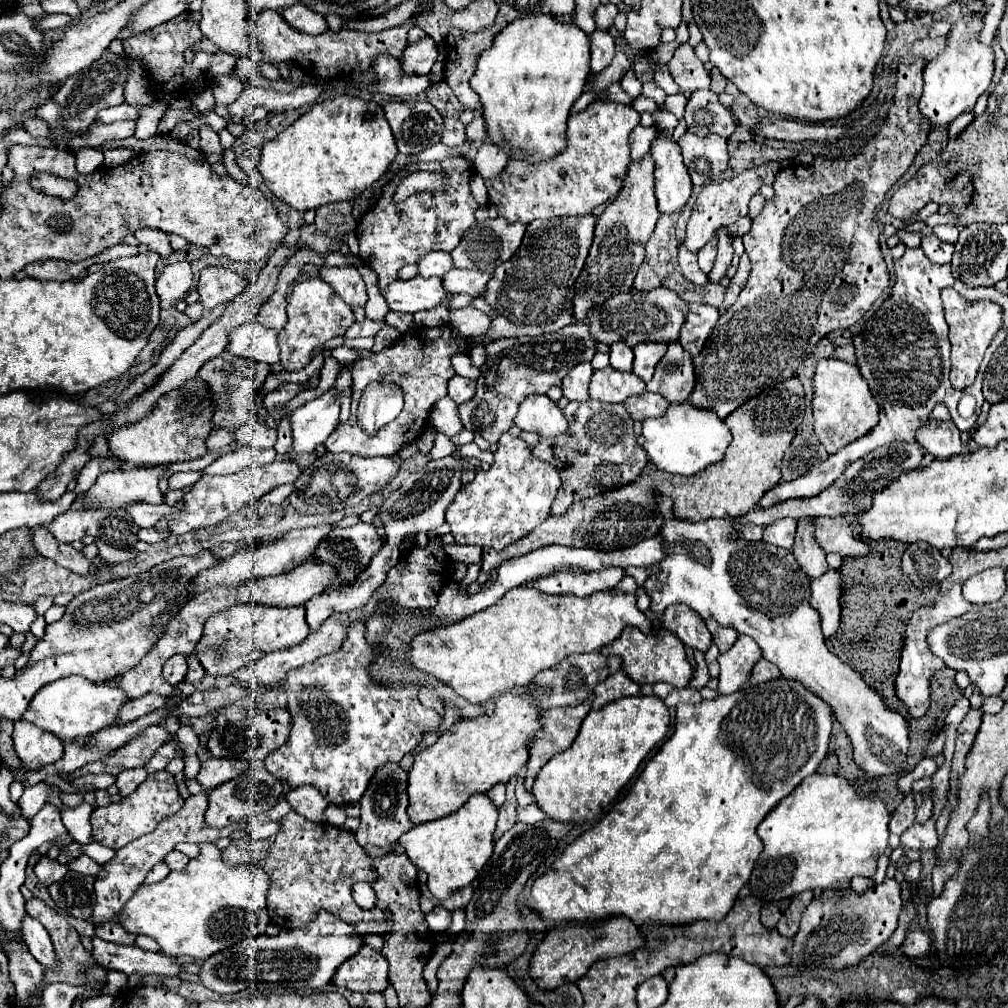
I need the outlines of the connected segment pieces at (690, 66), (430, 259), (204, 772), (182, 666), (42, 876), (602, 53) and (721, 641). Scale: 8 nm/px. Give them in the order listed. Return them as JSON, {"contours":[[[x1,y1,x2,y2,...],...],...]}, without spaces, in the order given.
{"contours":[[[684,43,676,49,672,61,668,63,674,81,680,85,680,91,710,89,710,73,704,69,702,61,696,57,694,49]],[[430,251,420,259,418,265,422,277,444,277,454,267,450,253,444,251]],[[206,759,202,763,196,779,202,785,202,789,210,791,210,789,242,775,248,767,250,767,250,763,238,761,238,759]],[[172,655,164,663,164,679,172,685,178,685,186,677,186,655]],[[42,857,36,867,34,867,34,873,38,877,38,881,44,885,44,887,50,887,52,883,60,881,64,875,66,875,68,867,66,865,60,865,58,861,54,859,48,859,48,857]],[[594,31,588,35,588,39,590,39,592,73,600,73,610,65,614,57,614,39,608,31]],[[712,619,706,621,706,625,708,625,712,639,714,639,716,647,720,649,720,653,726,653,732,647,732,643,738,639,738,631,734,631,732,627,722,627,722,625,714,623]]]}

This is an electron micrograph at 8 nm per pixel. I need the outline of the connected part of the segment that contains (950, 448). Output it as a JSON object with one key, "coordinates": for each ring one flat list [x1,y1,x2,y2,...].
{"coordinates":[[930,419,918,433,918,443,926,453,934,455,934,459,950,459,962,451,960,431,954,421,934,421]]}

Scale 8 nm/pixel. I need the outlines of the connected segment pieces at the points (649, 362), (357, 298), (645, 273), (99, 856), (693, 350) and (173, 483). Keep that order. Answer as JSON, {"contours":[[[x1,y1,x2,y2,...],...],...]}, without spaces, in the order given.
{"contours":[[[638,343,634,347,634,367,632,371,642,377,644,383,648,383,654,375,654,367,656,363,662,359,662,355,666,353,664,343]],[[322,267,320,277,332,285,332,289,350,305,366,305,366,285,356,267]],[[642,263,636,273,636,279,634,279,634,289,650,291,654,287,660,287,660,281,658,281,656,273,652,271,652,267,648,267,648,263]],[[82,845,80,847,80,851,82,853,86,853,88,857,92,857,96,863,108,863,108,859,110,857,114,857,114,851,110,851,110,849,106,849,106,847,94,847,94,845]],[[700,303,690,305,690,313,680,331,680,343,692,357,700,355,716,321,718,321,718,309]],[[188,471,188,473,176,473,170,477,170,489,184,489,194,485,202,477,202,471]]]}

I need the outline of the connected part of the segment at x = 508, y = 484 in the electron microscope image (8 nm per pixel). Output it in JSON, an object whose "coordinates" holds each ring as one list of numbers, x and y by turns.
{"coordinates":[[510,433,500,437,494,463,488,471,478,471,474,481,462,487,446,511,446,521,458,545,480,545,496,551,526,537,548,515,560,487,554,467,538,461,528,443]]}

